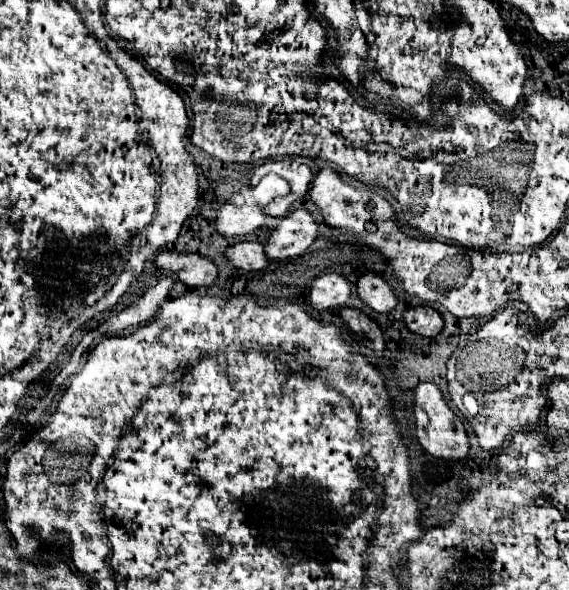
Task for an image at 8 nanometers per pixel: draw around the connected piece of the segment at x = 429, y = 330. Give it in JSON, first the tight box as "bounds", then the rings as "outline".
{"bounds":[403,307,443,337],"outline":[[[409,307],[403,313],[405,325],[423,337],[435,337],[443,329],[443,317],[433,307]]]}

